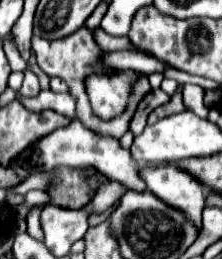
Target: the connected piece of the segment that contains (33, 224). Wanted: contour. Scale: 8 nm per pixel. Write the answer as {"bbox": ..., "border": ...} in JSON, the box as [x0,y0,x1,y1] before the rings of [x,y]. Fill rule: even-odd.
{"bbox":[27,206,43,240],"border":[[[33,206],[33,208],[31,208],[31,212],[29,212],[29,216],[27,216],[27,232],[29,232],[35,240],[43,240],[41,226],[39,226],[41,210],[43,210],[43,206]]]}

